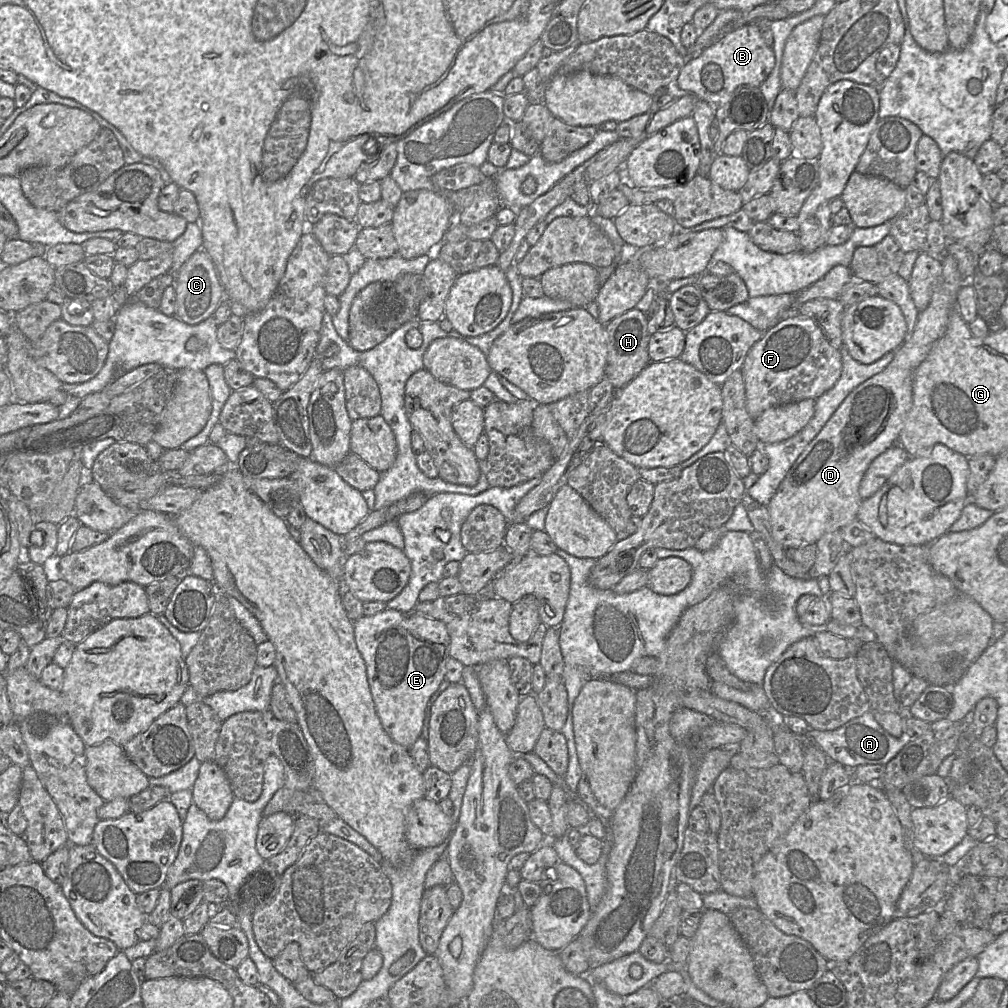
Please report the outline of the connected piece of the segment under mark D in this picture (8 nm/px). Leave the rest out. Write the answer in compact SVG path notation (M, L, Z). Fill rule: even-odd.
M945 252L942 258L942 274L938 278L928 307L918 315L912 335L893 352L891 363L882 372L860 384L845 398L789 469L766 506L773 538L786 550L816 543L825 533L840 530L857 519L863 500L859 495L860 482L871 462L898 440L906 416L912 407L914 371L926 359L934 343L945 334L950 315L957 309L958 291L964 283L955 258Z

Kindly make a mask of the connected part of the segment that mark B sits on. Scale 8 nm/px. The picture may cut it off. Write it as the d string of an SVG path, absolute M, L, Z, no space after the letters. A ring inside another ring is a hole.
M747 24L720 37L697 58L687 59L678 77L667 92L679 98L693 94L712 107L722 106L740 86L759 87L775 66L775 55L760 34L756 24Z

